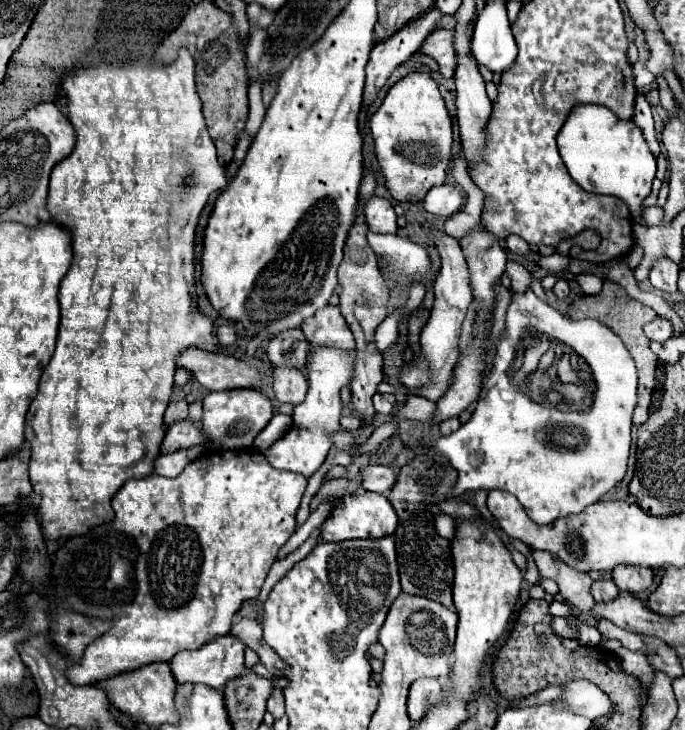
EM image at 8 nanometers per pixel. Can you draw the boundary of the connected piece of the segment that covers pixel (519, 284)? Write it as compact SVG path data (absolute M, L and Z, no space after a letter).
M508 261L505 273L511 279L510 288L512 287L512 292L525 292L530 287L532 275L523 265L514 261Z

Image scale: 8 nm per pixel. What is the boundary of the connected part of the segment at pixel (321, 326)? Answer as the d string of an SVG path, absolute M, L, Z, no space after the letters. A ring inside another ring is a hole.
M326 305L324 309L316 311L316 315L304 319L302 333L308 337L312 347L336 347L342 351L356 349L352 331L348 329L340 309L332 305Z

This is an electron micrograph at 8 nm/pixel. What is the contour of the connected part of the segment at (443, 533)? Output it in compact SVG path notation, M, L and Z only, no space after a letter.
M438 513L436 515L436 531L440 537L444 539L452 539L454 537L454 529L456 529L456 523L450 515L444 515L444 513Z

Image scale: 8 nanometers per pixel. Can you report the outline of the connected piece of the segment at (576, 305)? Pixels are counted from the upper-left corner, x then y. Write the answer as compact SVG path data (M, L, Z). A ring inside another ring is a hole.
M604 281L604 287L598 295L586 295L586 297L580 297L576 299L570 309L568 309L568 317L572 321L578 321L578 319L598 319L600 323L604 323L606 327L610 327L620 339L622 343L626 345L626 349L630 351L632 359L636 361L636 367L638 367L638 403L636 403L636 409L634 409L634 425L642 425L646 419L648 419L648 407L650 407L650 395L652 395L652 389L654 389L654 379L656 379L656 363L658 363L658 357L650 351L648 347L648 337L644 335L642 327L646 323L650 323L656 313L642 305L640 301L628 297L628 293L624 293L624 287L620 287L618 283L612 283L612 281Z

